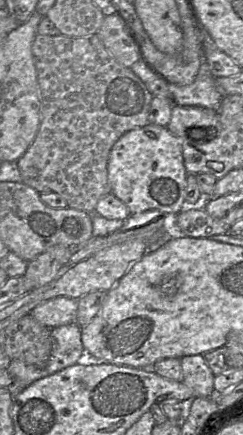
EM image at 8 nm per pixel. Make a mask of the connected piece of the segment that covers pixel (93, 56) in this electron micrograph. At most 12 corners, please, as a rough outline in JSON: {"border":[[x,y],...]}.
{"border":[[97,34],[37,35],[22,182],[92,214],[152,95]]}

